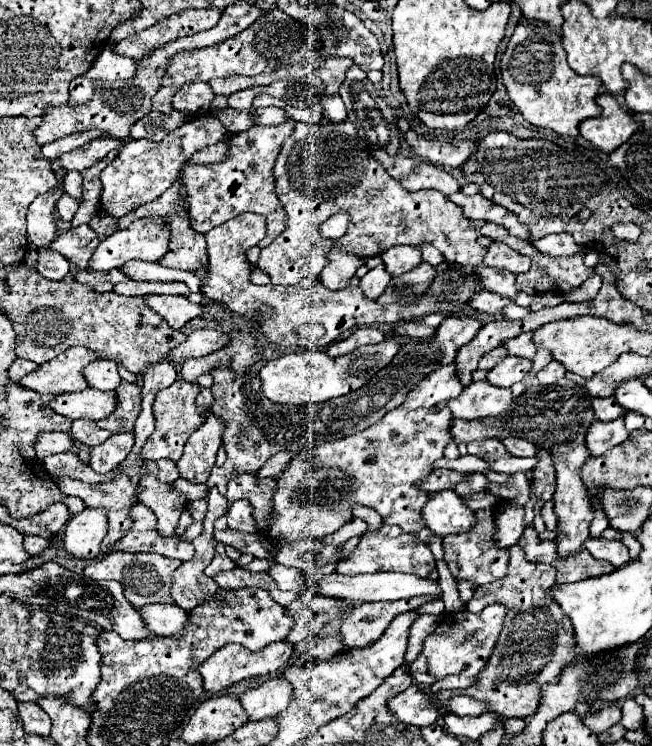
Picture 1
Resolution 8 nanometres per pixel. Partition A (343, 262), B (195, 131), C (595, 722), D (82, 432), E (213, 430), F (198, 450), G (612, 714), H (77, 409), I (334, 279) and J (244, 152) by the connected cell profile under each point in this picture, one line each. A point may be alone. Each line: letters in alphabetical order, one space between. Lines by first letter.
A I
B
C G
D
E F
H
J

